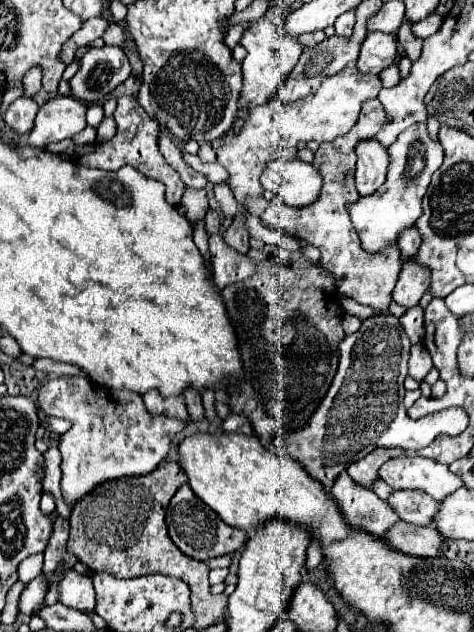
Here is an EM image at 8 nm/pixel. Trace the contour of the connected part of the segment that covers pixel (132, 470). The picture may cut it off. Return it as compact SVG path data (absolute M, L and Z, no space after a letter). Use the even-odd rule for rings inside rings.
M86 374L78 376L62 376L52 378L42 384L38 392L38 406L46 416L56 416L72 422L72 428L58 438L58 450L62 454L62 494L70 508L80 502L86 494L90 494L102 482L124 476L146 476L158 468L158 464L166 458L170 450L170 440L186 426L186 422L178 422L166 416L152 416L146 412L142 396L132 390L114 390L106 386L98 386L90 382Z

